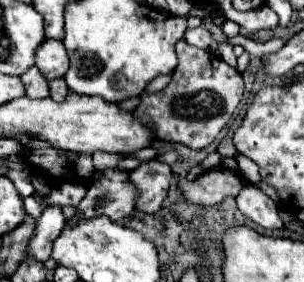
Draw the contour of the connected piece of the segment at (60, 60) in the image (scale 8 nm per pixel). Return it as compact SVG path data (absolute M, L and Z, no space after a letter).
M44 40L44 46L40 46L40 50L36 52L36 68L46 76L46 80L64 78L70 68L64 44L56 40Z

